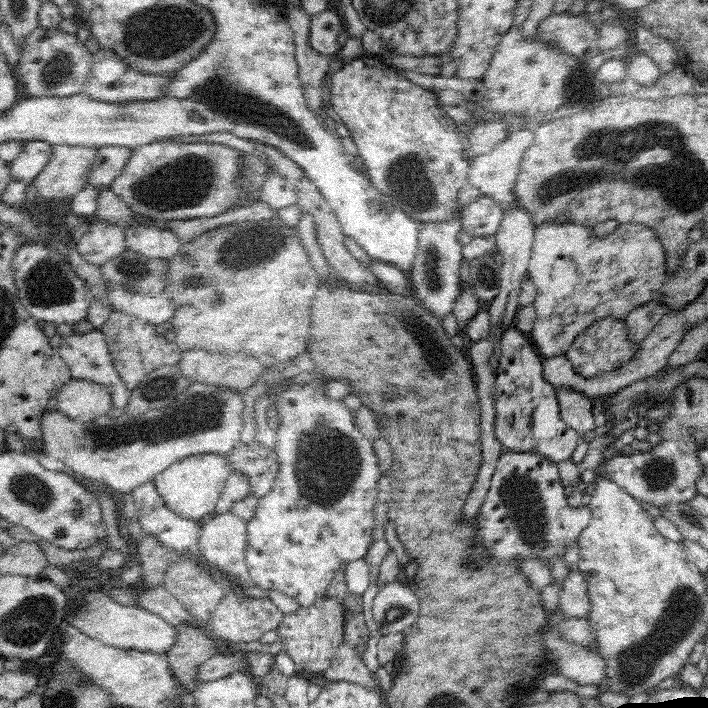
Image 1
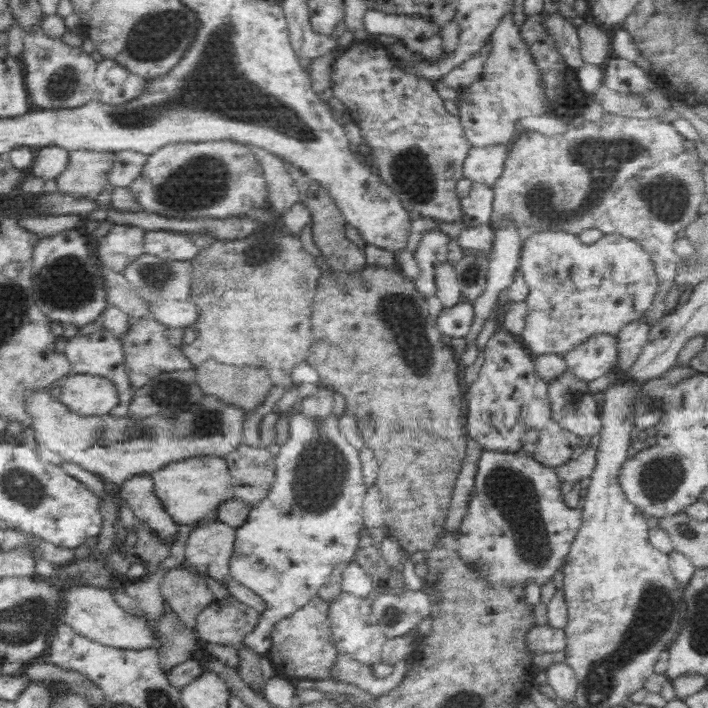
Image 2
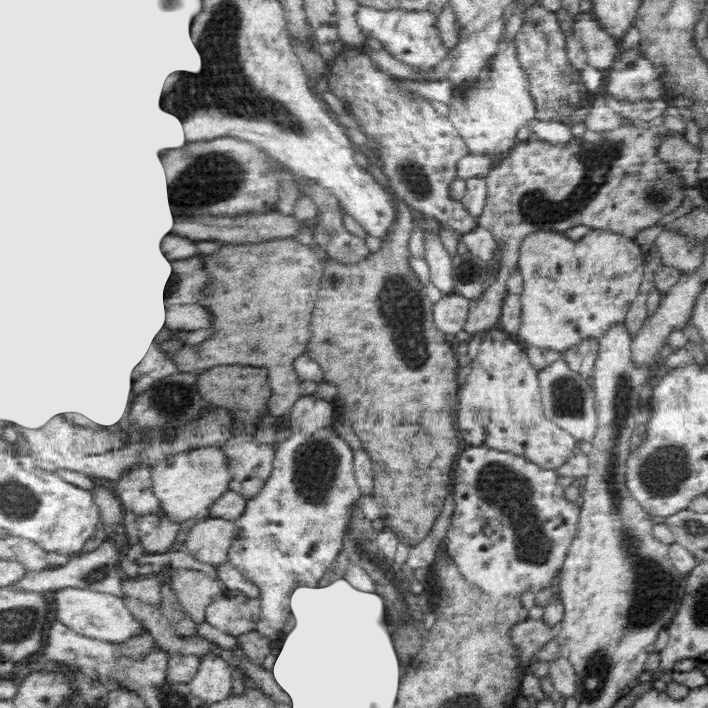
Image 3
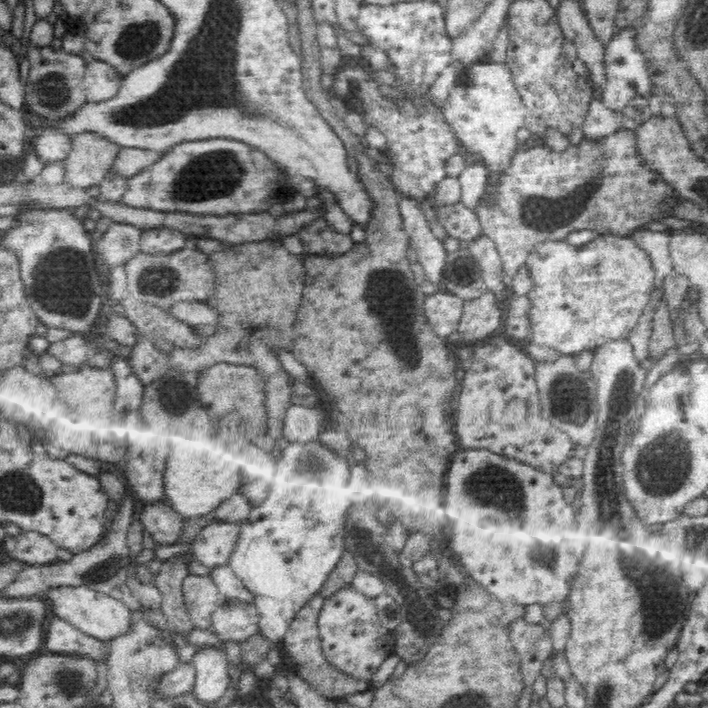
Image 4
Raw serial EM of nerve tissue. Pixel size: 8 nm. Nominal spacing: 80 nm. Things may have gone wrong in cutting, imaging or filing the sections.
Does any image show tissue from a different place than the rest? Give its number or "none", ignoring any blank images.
none

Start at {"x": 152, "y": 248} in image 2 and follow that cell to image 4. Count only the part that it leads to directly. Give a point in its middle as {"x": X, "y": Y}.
{"x": 160, "y": 242}

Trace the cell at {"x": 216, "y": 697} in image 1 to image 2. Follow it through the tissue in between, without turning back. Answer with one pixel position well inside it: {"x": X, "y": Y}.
{"x": 206, "y": 697}

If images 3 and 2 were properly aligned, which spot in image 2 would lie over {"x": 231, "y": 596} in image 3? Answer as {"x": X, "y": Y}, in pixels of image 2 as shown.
{"x": 226, "y": 604}

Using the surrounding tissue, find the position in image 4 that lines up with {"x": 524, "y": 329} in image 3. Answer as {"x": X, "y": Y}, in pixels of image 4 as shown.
{"x": 526, "y": 332}

